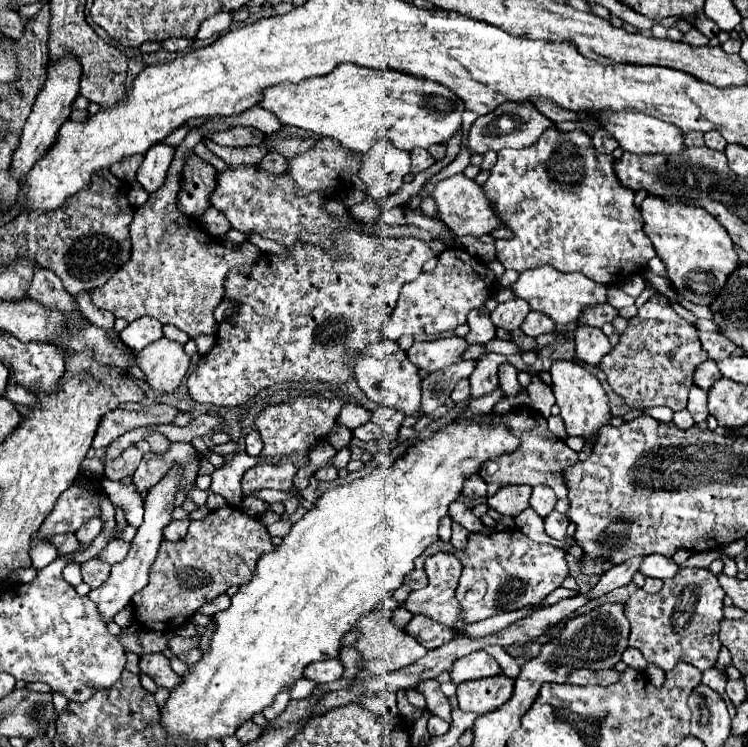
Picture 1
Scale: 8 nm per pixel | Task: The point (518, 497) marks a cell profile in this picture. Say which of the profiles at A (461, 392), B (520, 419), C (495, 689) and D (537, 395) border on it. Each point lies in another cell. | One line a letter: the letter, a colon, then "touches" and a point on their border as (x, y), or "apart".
A: apart
B: touches (510, 485)
C: apart
D: apart

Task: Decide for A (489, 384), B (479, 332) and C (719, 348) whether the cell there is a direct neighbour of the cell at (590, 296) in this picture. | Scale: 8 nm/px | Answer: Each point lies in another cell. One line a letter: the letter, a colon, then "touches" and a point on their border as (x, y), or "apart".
A: apart
B: apart
C: apart

